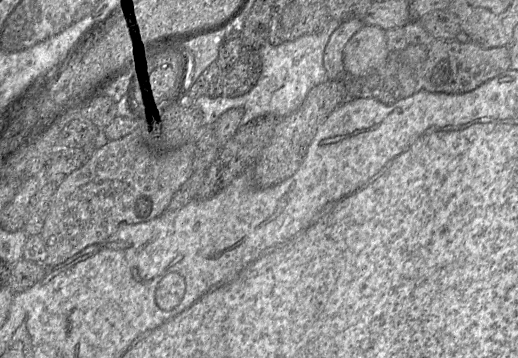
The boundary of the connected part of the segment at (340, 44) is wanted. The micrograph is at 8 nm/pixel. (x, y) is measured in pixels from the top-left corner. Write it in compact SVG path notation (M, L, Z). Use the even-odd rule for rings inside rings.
M349 17L339 23L330 36L323 53L323 66L328 80L350 79L345 74L344 47L349 39L364 25L358 17Z

